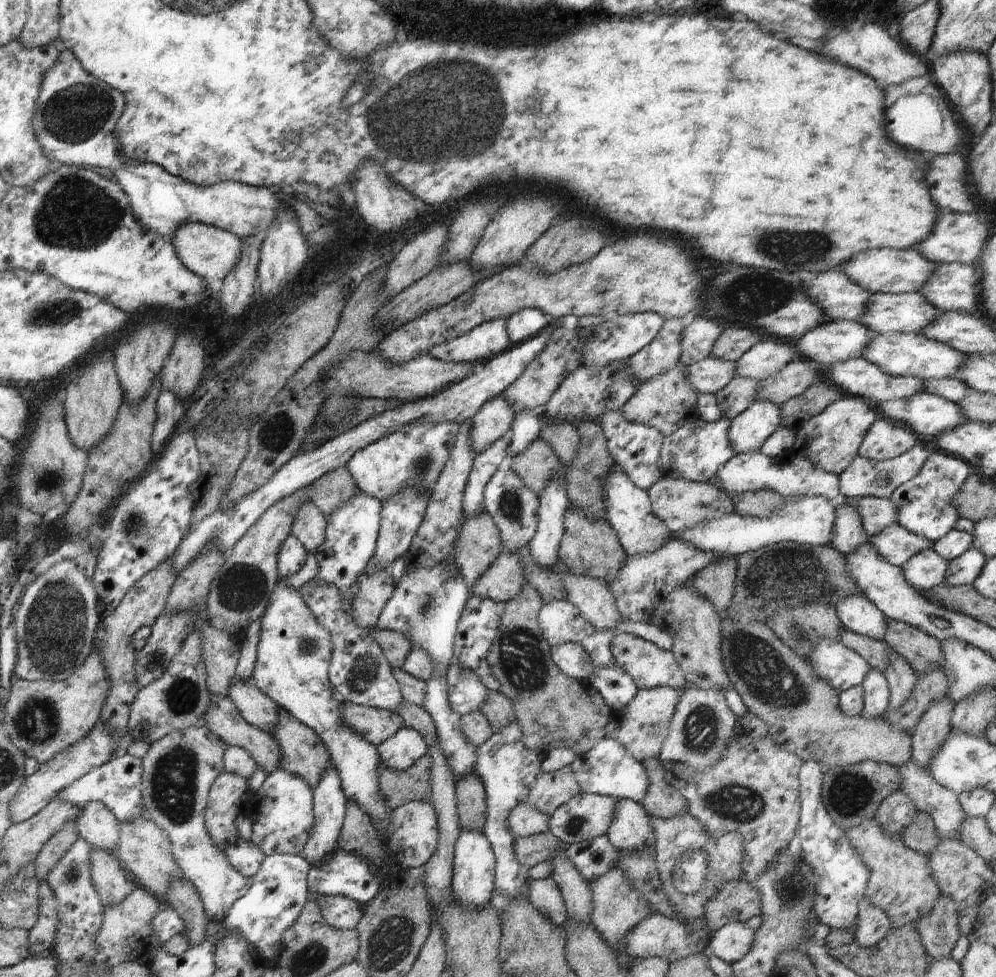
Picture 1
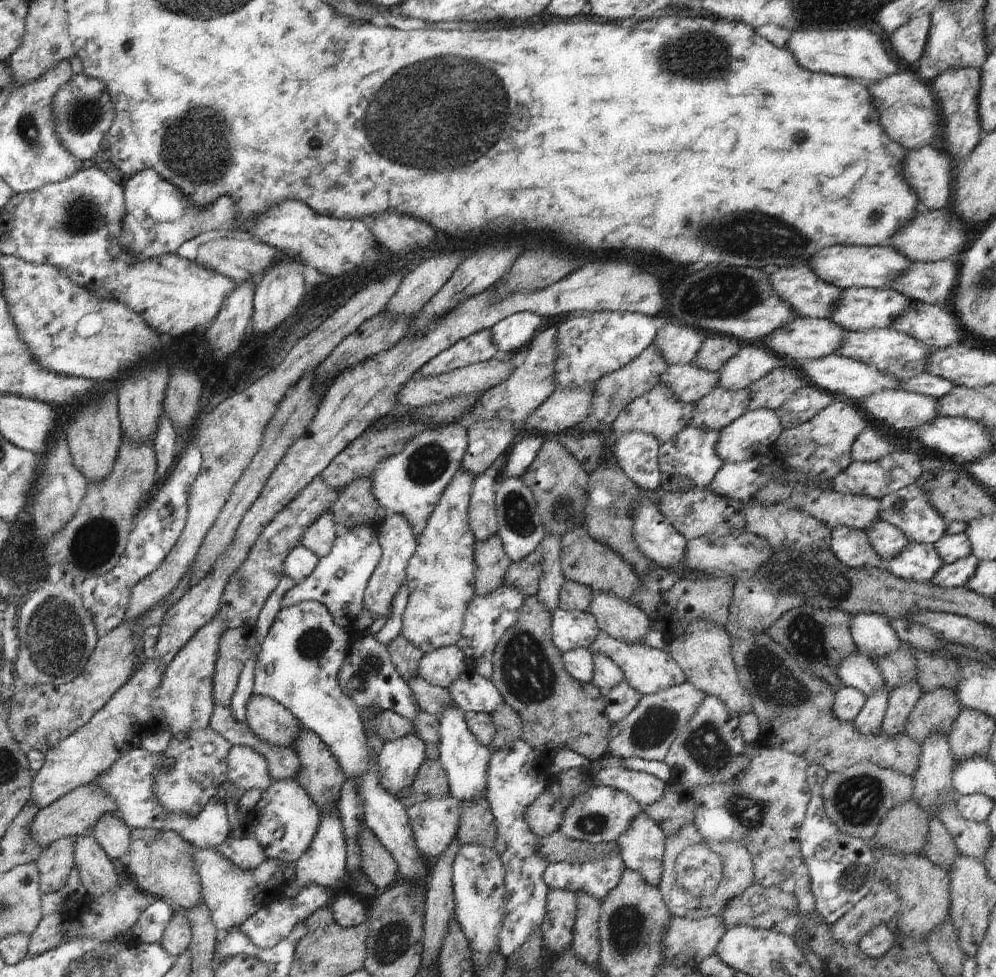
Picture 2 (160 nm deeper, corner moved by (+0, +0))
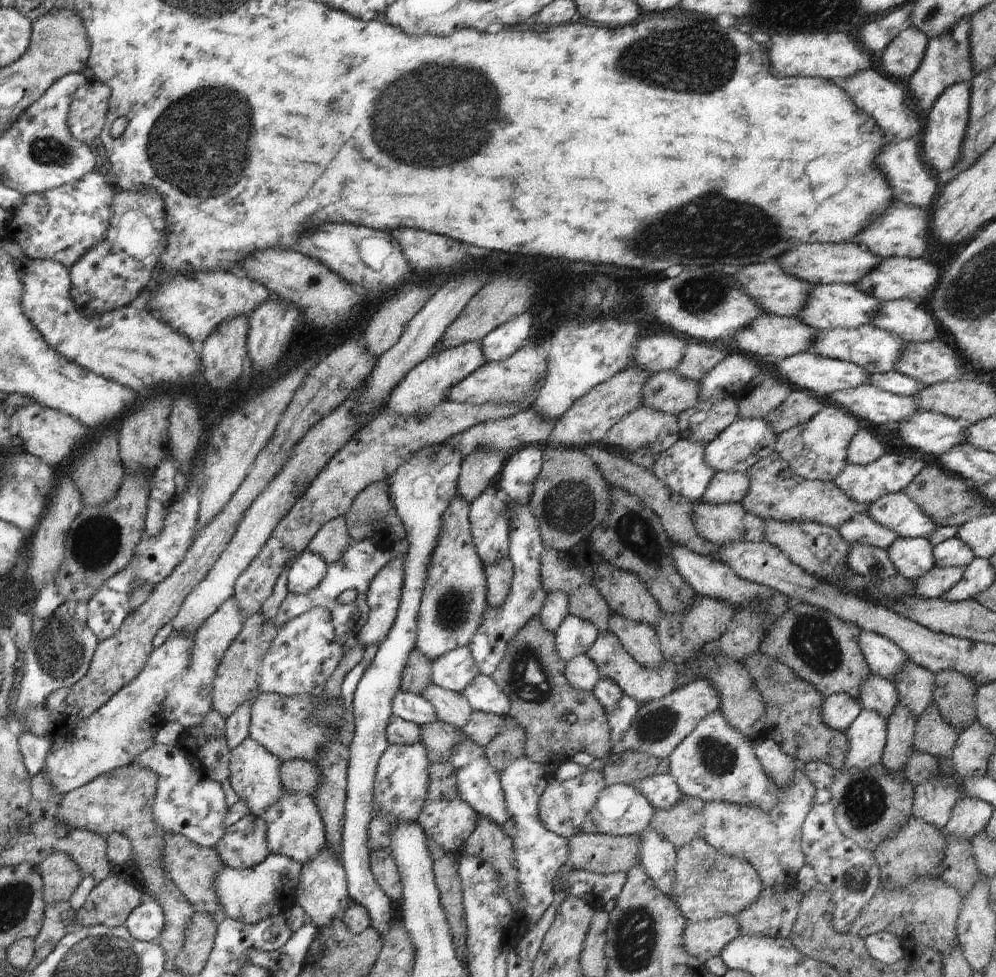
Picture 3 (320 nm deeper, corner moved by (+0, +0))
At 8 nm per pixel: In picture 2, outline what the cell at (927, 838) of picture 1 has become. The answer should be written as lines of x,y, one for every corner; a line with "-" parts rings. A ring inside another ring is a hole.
931,818
924,856
948,872
958,855
958,847
943,822
938,818

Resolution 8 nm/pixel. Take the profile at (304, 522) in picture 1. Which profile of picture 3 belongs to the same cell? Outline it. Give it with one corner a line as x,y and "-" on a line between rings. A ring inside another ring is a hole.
336,517
320,527
307,544
307,549
318,554
329,565
338,562
350,544
352,538
348,534
346,519

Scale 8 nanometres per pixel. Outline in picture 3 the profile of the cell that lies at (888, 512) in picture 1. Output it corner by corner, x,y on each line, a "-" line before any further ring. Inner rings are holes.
776,453
767,455
766,458
761,458
754,466
751,466
745,471
745,473
749,478
750,486
740,504
744,507
744,510
747,510
755,517
760,517
762,520
774,519
775,521
797,523
815,522
836,529
843,522
850,520
852,517
856,517
858,513
867,513
870,506
854,502
849,496
846,496
833,481
809,481
802,478
789,467
789,464
784,459
779,458

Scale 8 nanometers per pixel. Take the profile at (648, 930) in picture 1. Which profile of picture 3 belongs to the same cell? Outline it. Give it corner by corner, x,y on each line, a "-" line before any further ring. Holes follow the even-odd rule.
724,915
702,922
687,920
682,938
684,948
692,956
707,961
712,957
720,957
722,950
739,936
737,918

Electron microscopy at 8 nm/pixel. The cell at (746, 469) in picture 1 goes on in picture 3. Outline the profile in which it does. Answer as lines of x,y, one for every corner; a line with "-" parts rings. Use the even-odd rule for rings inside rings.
716,471
700,500
714,505
740,503
750,486
747,474

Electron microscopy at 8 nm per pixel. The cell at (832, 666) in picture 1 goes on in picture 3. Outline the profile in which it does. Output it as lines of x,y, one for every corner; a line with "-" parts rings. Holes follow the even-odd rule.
872,672
862,683
858,701
862,708
877,712
885,719
891,715
894,707
900,702
895,684

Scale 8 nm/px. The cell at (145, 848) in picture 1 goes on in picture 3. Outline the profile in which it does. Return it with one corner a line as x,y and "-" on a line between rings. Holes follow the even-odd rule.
166,834
163,848
162,866
165,876
168,877
182,893
196,913
218,914
223,906
215,893
215,878
225,864
218,856
215,847
201,847
188,840
184,835

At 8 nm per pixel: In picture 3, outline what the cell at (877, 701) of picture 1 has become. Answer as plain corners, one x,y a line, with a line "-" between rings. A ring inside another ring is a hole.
862,708
844,733
849,744
844,769
863,771
881,762
887,743
887,720
881,714

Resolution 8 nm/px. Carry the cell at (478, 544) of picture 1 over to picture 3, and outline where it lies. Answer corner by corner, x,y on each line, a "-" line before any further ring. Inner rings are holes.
508,557
495,563
483,563
487,580
487,604
493,609
504,606
513,581
513,564

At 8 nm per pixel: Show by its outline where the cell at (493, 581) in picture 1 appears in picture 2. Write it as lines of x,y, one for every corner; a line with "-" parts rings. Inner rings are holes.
536,549
519,563
510,563
505,583
514,585
526,597
536,595
543,575
543,556

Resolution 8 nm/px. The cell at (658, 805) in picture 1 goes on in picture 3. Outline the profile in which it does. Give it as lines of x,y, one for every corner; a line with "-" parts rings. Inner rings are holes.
684,795
674,807
670,807
669,809
656,809
652,820
649,822
649,828
654,829
679,849
681,846
698,838
701,833
704,807
705,802
703,800

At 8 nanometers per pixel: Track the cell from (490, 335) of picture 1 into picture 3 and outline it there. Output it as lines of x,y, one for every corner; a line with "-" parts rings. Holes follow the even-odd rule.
474,341
443,350
437,355
431,355
410,370
396,385
396,388
393,388
382,412
401,415
421,415
431,411
438,403
447,400
449,390
454,385
457,385
475,370
478,370
486,362
482,351
481,341

